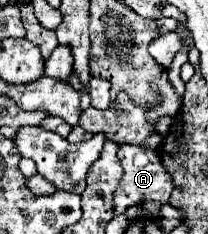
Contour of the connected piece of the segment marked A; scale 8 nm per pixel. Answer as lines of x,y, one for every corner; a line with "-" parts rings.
123,146
123,148
119,148
117,156
119,156
121,166
123,166
123,178
119,182
119,188
115,190
115,216
123,214
129,206
133,206
137,202
143,202
143,200
153,200
153,202
159,202
159,204
167,204
169,194
173,190
173,184
171,184
169,172
163,168
155,150
145,148
145,146
143,148

